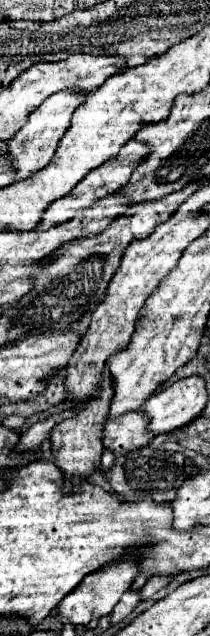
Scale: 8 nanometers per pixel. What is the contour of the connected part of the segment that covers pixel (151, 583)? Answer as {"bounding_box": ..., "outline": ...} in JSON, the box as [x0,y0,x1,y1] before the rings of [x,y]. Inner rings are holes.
{"bounding_box":[140,577,170,601],"outline":[[[150,577],[146,581],[146,585],[140,589],[140,601],[148,601],[156,591],[160,591],[162,587],[166,587],[170,583],[168,577]]]}

